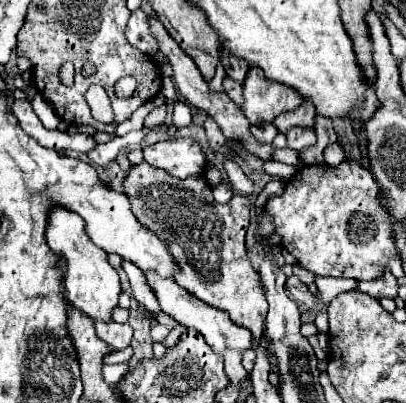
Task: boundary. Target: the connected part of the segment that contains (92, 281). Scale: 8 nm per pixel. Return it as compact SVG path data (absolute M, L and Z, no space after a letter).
M54 208L50 212L46 240L48 246L68 262L68 272L64 278L68 302L92 320L110 322L112 310L118 306L120 278L118 272L108 264L108 254L102 248L98 248L84 232L84 220L64 208Z

